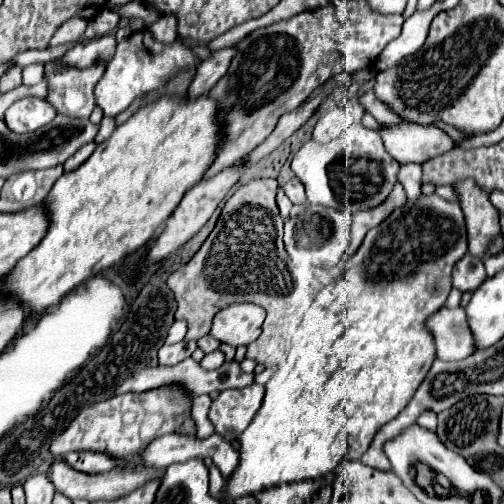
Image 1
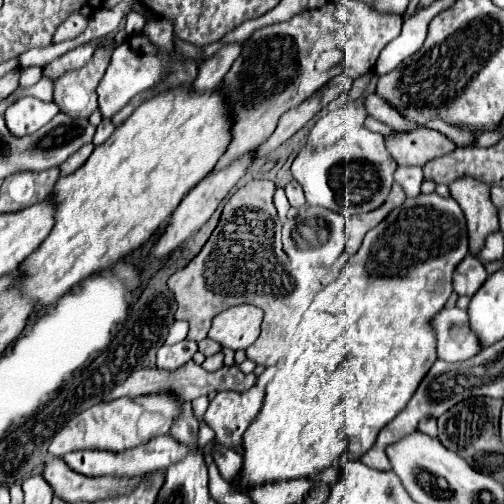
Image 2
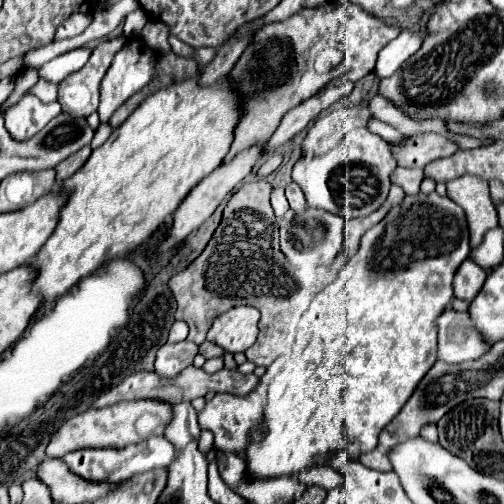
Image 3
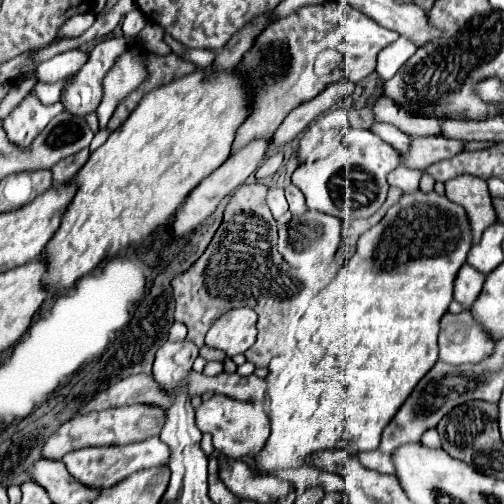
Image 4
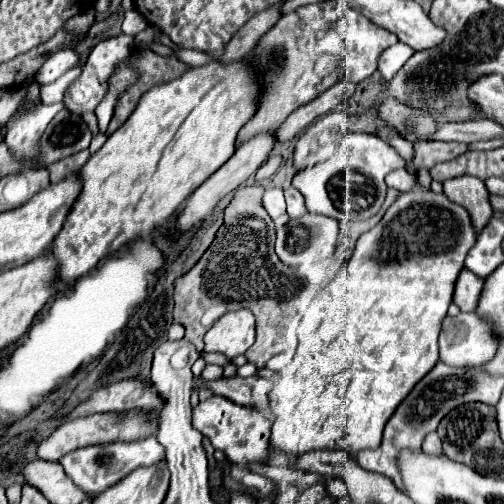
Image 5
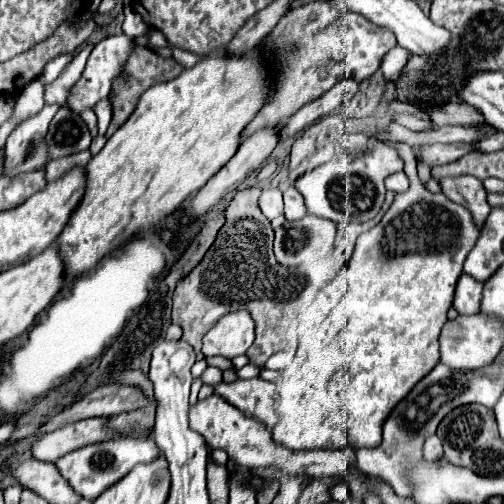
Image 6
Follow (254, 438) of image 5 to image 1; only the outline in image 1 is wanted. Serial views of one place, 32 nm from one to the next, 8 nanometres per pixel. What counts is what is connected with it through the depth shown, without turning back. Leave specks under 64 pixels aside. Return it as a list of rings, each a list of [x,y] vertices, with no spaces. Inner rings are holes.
[[[252,384],[244,390],[224,390],[212,400],[208,418],[214,424],[214,430],[224,436],[230,444],[238,442],[238,436],[256,416],[264,398],[264,386]]]

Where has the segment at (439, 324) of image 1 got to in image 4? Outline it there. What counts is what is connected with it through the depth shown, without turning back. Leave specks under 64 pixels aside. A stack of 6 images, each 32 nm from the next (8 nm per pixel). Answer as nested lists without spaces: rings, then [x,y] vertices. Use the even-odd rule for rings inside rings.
[[[446,312],[440,322],[440,360],[446,364],[478,364],[484,356],[492,356],[496,342],[474,320],[472,312]]]

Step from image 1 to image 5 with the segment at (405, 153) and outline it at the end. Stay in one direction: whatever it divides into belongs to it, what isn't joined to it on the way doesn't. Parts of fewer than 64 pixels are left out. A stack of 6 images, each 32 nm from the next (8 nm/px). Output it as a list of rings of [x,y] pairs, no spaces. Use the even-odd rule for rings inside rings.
[[[416,142],[414,144],[414,166],[416,168],[432,168],[440,162],[454,160],[468,152],[468,144],[458,142]]]

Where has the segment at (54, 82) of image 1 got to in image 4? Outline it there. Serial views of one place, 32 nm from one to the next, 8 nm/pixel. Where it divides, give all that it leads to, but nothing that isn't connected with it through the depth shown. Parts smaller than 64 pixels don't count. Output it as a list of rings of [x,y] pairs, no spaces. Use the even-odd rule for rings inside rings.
[[[108,38],[94,46],[94,50],[88,56],[88,62],[84,68],[72,78],[64,92],[62,92],[62,104],[68,112],[76,116],[86,116],[94,112],[102,100],[102,80],[106,72],[112,68],[114,60],[122,56],[128,48],[132,48],[134,38]]]

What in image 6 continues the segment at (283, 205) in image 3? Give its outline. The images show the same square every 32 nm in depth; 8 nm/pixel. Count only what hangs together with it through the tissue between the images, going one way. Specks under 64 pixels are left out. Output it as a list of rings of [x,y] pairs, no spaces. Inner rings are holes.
[[[264,190],[264,192],[260,194],[258,208],[260,208],[260,212],[264,212],[264,216],[266,216],[268,220],[274,220],[274,218],[282,216],[282,212],[284,212],[282,192],[280,192],[280,190]]]

